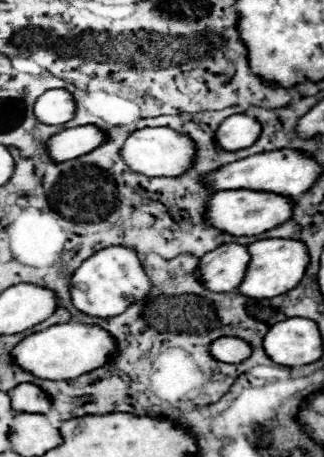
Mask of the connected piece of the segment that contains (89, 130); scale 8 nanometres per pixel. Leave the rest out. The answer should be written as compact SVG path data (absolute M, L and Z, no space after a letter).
M93 124L67 128L49 140L49 154L57 162L73 160L73 158L79 158L83 154L93 152L105 140L107 140L105 130L101 130Z

